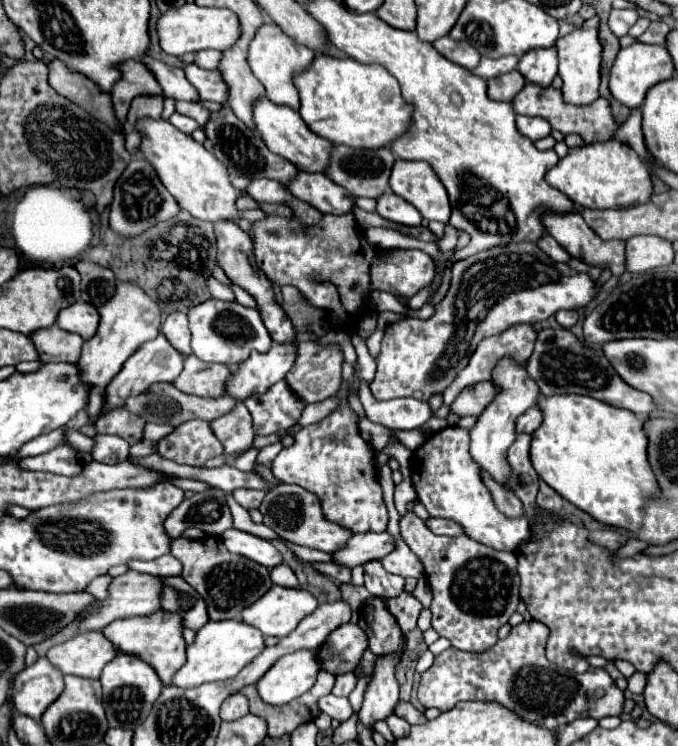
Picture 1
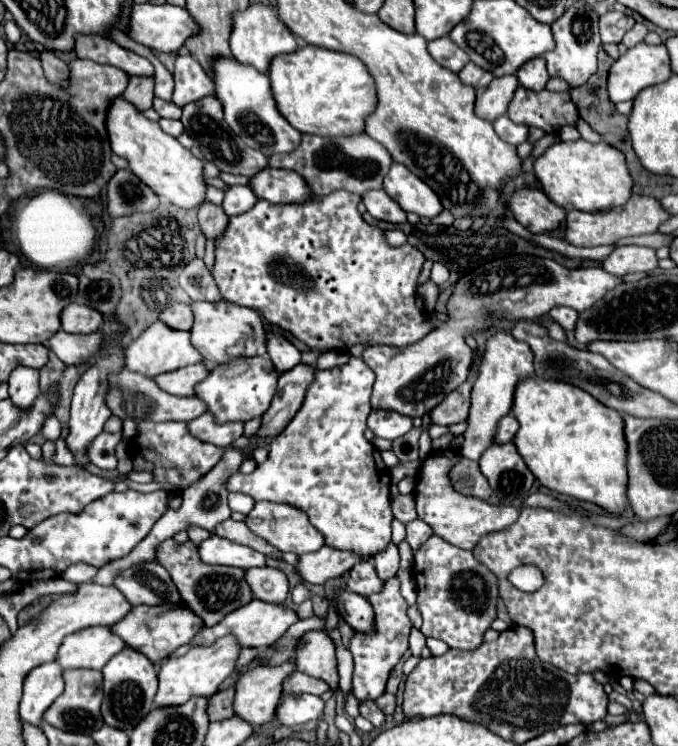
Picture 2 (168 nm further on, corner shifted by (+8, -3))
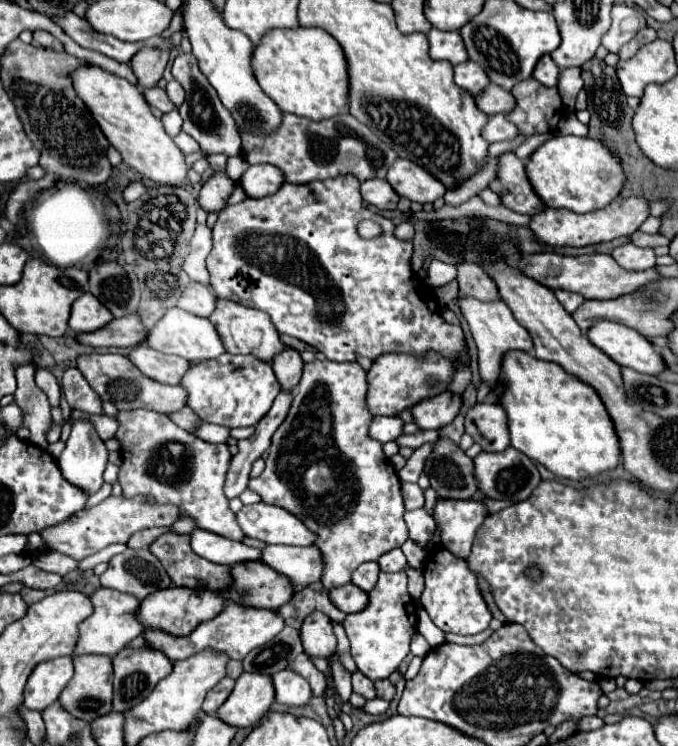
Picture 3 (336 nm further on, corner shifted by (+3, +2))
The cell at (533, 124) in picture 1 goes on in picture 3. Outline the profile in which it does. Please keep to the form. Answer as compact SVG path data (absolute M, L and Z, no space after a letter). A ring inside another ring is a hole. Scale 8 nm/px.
M493 115L493 117L489 117L489 121L487 121L487 125L483 127L481 135L485 137L487 143L495 143L495 141L513 139L513 137L517 137L519 133L517 133L517 127L511 125L511 123L505 119L505 115Z

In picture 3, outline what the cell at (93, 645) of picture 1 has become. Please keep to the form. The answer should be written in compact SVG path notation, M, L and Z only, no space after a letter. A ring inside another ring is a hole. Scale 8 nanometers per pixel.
M99 587L97 591L93 591L89 595L89 599L93 603L93 613L79 625L79 641L75 647L75 655L99 653L99 655L113 657L129 641L133 641L135 637L141 635L143 625L137 621L137 609L139 609L141 601L137 597L133 597L131 593L121 593L115 589Z

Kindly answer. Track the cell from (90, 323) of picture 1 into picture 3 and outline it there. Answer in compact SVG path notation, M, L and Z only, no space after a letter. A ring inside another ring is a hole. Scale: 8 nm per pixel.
M85 293L73 303L69 327L75 333L91 333L105 327L111 319L113 315L109 313L109 309L105 309L105 305L101 305L91 293Z

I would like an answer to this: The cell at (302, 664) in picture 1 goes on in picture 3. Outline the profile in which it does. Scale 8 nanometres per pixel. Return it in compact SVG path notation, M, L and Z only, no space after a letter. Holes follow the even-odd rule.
M243 673L235 681L229 699L217 709L215 717L233 727L253 727L265 717L273 705L275 689L271 675Z

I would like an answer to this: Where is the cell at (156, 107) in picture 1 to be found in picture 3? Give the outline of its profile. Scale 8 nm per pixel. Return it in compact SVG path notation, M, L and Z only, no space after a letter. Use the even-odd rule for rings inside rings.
M141 49L139 53L135 53L135 57L129 61L129 65L133 67L133 71L135 71L135 75L139 77L139 85L141 87L155 87L157 85L157 81L161 79L161 75L163 75L163 69L165 69L165 65L167 65L167 59L169 59L169 53L171 53L173 49L169 49L169 51L161 51L161 49Z

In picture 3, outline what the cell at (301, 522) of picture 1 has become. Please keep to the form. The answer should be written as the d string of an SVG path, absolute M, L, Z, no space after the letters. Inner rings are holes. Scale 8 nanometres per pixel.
M263 501L243 507L235 513L235 517L247 537L269 545L311 545L315 541L315 535L295 515Z

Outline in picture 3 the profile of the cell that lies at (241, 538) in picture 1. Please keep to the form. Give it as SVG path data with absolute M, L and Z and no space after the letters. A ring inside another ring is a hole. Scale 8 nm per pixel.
M193 529L191 531L191 547L193 551L211 561L211 563L221 563L221 565L235 565L241 561L255 561L261 557L259 549L247 547L241 541L231 541L225 537L217 537L213 533Z

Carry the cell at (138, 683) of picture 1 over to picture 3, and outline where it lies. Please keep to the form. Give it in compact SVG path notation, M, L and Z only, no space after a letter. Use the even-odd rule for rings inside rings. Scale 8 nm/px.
M141 647L141 649L123 649L113 657L113 669L115 669L115 679L113 679L113 711L127 711L129 707L141 703L153 687L171 673L171 661L155 649Z

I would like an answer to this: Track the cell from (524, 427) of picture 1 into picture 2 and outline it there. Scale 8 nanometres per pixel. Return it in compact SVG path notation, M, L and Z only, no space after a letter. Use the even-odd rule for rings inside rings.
M508 414L508 416L504 416L504 418L498 422L496 442L498 442L498 444L504 444L504 442L514 440L516 432L518 432L518 420L516 420L512 414Z

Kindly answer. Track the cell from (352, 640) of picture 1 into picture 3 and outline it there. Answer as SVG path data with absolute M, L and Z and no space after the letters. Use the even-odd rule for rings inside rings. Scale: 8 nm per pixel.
M313 611L305 617L301 627L301 643L309 657L329 657L337 651L337 639L333 633L331 619L321 613Z

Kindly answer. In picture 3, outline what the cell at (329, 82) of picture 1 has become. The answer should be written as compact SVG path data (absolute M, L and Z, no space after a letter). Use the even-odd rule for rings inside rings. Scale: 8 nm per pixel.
M321 27L271 29L261 37L251 57L253 75L259 87L277 103L283 113L303 115L315 121L335 117L347 109L347 63L341 45Z

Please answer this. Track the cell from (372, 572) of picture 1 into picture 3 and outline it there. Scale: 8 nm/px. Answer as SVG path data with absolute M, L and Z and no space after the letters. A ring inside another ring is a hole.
M369 561L369 563L359 565L359 567L353 571L351 581L353 581L357 587L361 587L363 591L371 591L371 589L375 587L375 583L377 583L377 577L379 577L379 565L373 563L373 561Z

